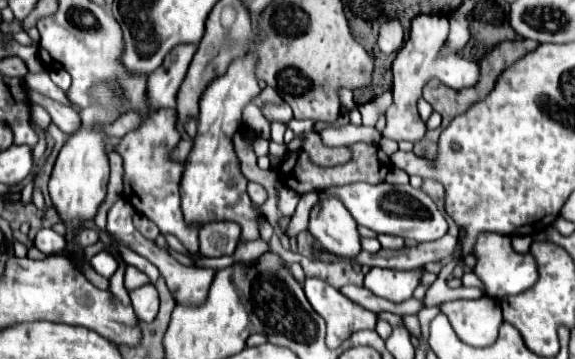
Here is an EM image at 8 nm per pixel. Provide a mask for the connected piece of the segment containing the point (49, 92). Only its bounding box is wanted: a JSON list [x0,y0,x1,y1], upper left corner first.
[25,71,69,105]

